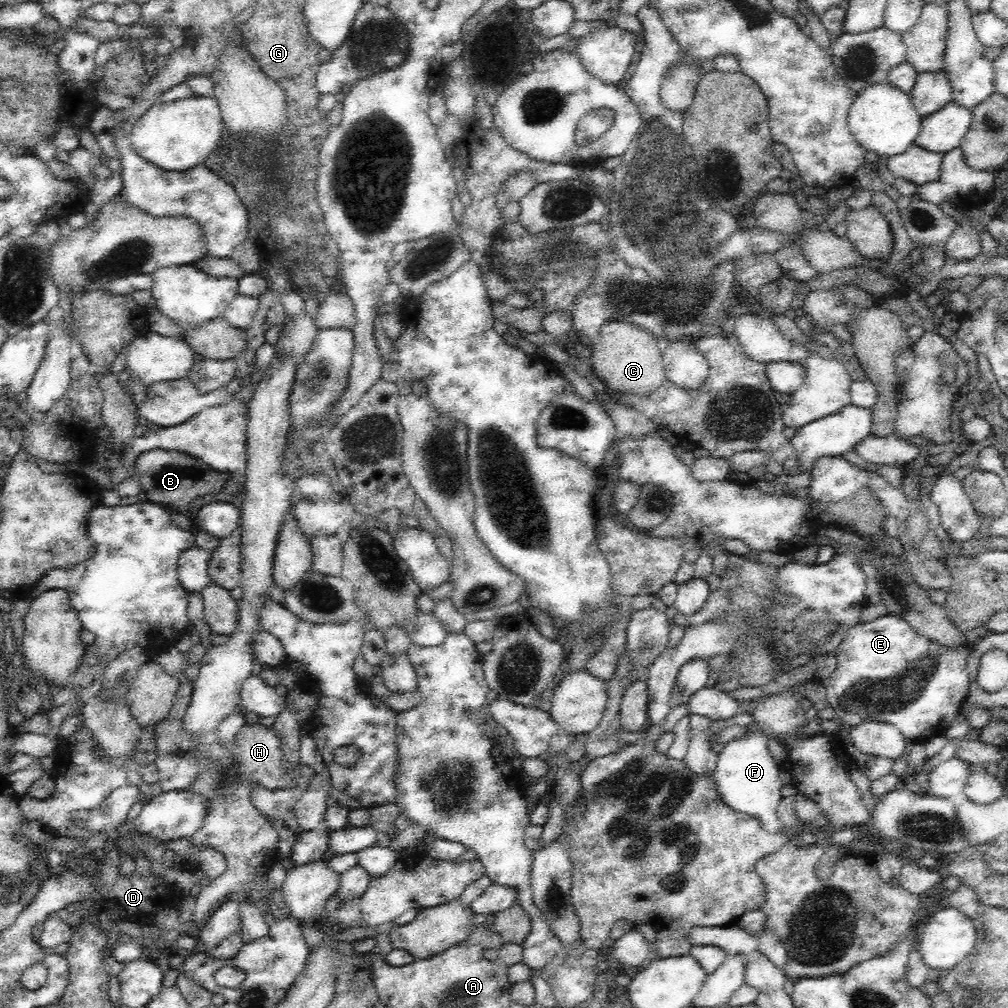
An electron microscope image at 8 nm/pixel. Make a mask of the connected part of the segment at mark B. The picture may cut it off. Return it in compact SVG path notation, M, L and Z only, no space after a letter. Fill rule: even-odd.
M154 449L143 452L136 458L139 484L142 485L146 498L156 504L168 504L169 508L191 508L196 498L215 495L226 488L226 483L233 477L233 473L220 473L204 464L202 459L182 452Z

